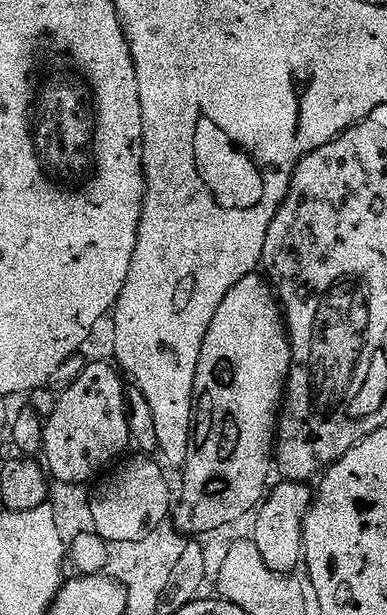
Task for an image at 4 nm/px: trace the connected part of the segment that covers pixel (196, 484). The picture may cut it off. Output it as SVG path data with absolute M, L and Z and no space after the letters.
M261 274L235 282L235 286L231 286L231 294L227 294L219 310L215 310L215 322L211 322L211 330L207 330L207 338L203 338L203 350L199 354L193 387L197 399L196 428L189 460L184 466L186 489L175 504L175 524L182 533L193 538L204 537L204 532L220 533L221 528L236 525L236 520L243 519L249 511L250 515L264 501L270 487L269 468L271 472L275 460L279 405L285 395L292 364L293 348L289 345L283 309L273 285Z

